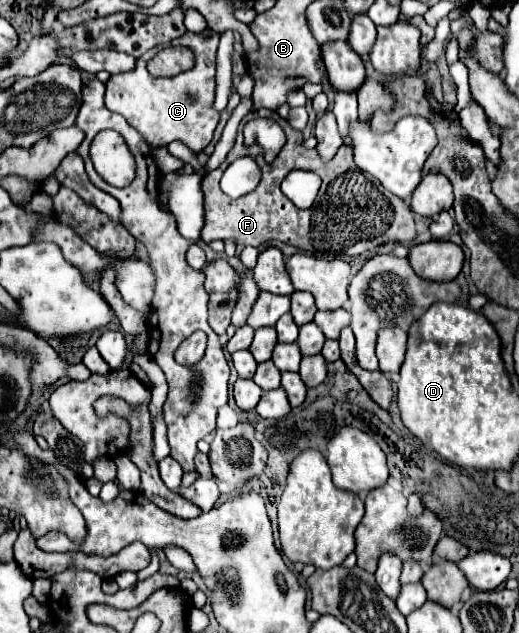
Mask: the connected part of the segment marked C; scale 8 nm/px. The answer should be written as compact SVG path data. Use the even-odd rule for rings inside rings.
M206 28L200 34L186 32L184 36L174 40L174 44L188 46L194 50L196 64L192 70L186 70L172 78L150 76L150 72L146 70L146 64L161 50L161 47L150 49L142 58L136 60L134 70L110 76L110 80L106 82L106 96L104 96L106 108L110 112L124 116L126 122L132 128L136 128L152 148L166 146L168 142L174 142L174 140L182 140L194 152L204 150L210 144L220 118L220 112L212 108L214 88L216 88L214 58L216 58L218 40L220 40L220 34L210 28Z

